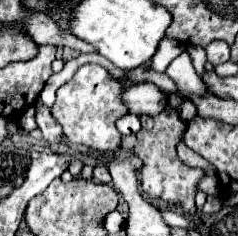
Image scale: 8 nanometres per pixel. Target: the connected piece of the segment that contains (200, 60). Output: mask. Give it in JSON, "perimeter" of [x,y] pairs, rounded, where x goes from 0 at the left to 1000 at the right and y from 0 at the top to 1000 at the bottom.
{"perimeter":[[[790,195],[790,220],[807,237],[824,305],[849,322],[866,305],[866,288],[857,288],[866,280],[866,220],[857,220],[857,203],[840,203],[840,195]]]}

